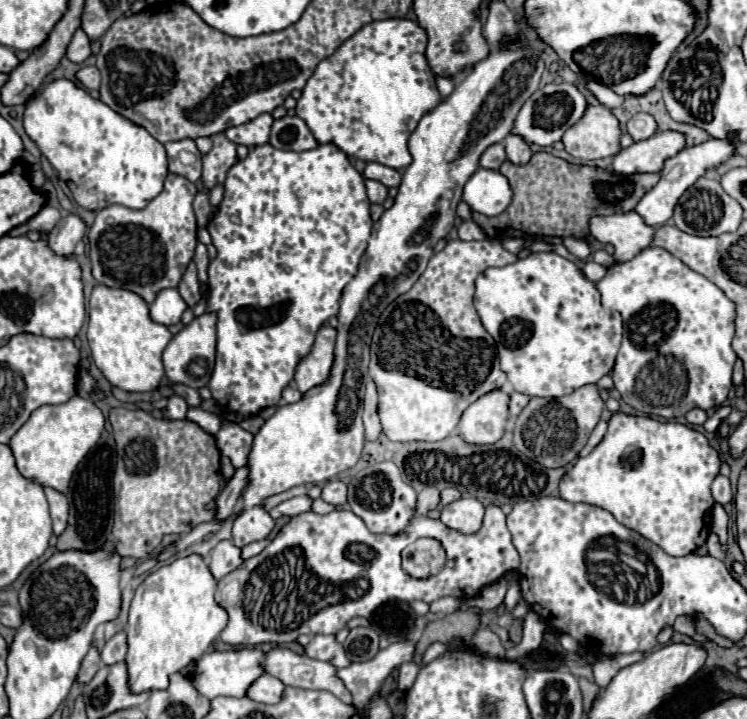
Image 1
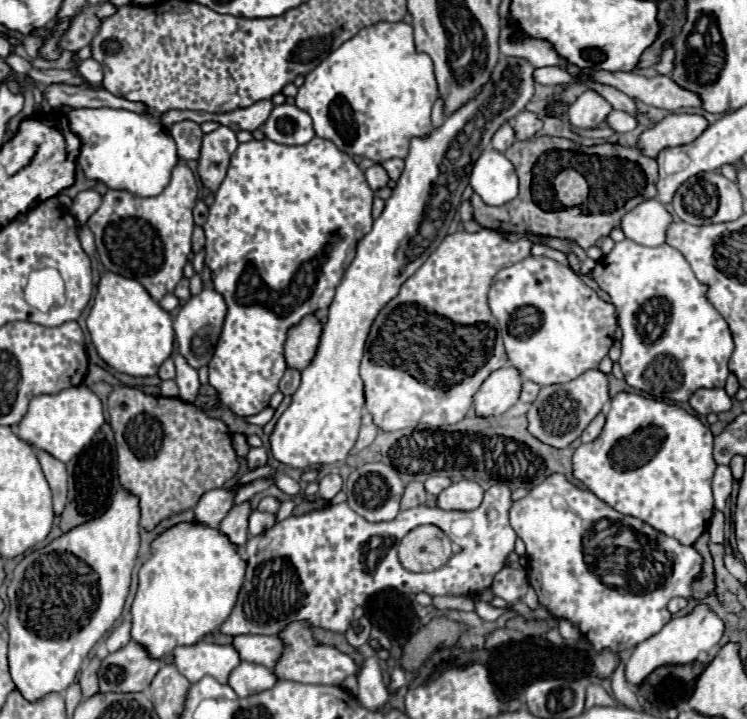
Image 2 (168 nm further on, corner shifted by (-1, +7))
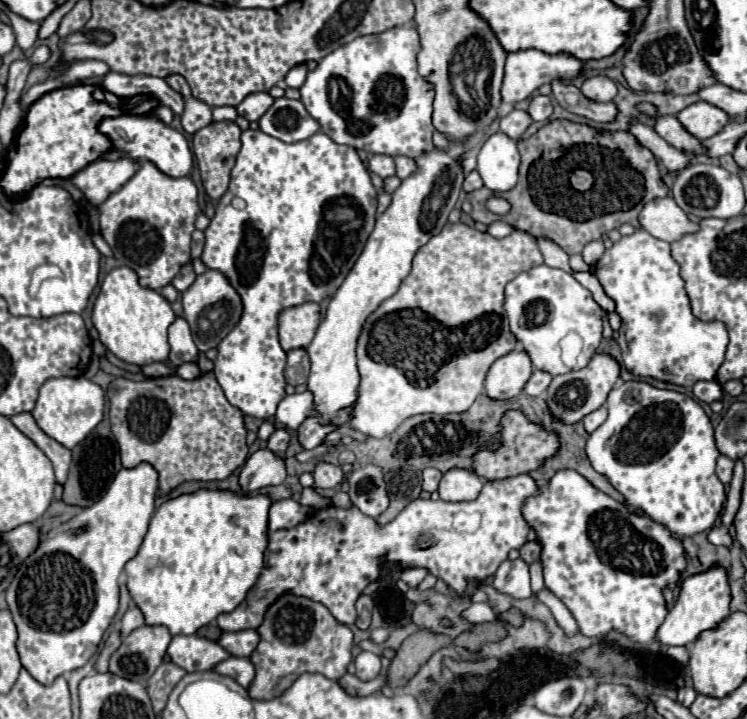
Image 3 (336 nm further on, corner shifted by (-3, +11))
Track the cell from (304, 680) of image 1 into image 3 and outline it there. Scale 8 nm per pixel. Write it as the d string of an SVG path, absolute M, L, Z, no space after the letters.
M241 630L241 632L225 632L219 638L219 644L231 654L231 656L245 656L249 658L251 652L259 644L259 632L257 630Z

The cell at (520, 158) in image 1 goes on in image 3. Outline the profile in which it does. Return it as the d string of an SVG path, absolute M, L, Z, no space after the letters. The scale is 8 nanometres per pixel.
M535 96L527 108L529 116L533 122L547 122L553 108L551 108L551 98L549 96Z

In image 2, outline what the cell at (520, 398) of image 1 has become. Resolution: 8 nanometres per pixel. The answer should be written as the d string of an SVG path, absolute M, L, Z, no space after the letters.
M525 380L525 382L523 382L523 390L521 390L521 400L523 400L523 402L533 402L533 400L537 398L539 390L541 390L539 384Z

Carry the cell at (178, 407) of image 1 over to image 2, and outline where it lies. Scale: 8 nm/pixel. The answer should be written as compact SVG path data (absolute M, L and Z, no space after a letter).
M175 352L173 354L173 360L175 360L175 368L177 368L177 384L179 384L179 398L185 400L185 402L195 402L197 398L197 392L199 392L199 376L197 376L197 370L193 366L187 364L187 360Z

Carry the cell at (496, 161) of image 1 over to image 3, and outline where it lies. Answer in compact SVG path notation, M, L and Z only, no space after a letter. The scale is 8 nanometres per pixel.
M513 110L501 118L501 132L507 134L511 140L519 140L521 134L529 128L531 118L523 110Z

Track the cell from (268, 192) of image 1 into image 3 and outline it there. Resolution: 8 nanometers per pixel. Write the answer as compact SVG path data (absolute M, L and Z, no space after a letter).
M259 130L241 134L241 150L231 170L229 188L219 198L215 216L205 230L207 242L201 260L207 268L221 272L243 302L239 324L217 346L213 370L227 400L243 414L261 420L273 418L279 400L285 396L283 368L287 362L287 354L277 338L279 314L305 302L321 302L337 292L375 226L375 210L377 190L355 148L335 144L323 132L295 144L271 140L271 136Z

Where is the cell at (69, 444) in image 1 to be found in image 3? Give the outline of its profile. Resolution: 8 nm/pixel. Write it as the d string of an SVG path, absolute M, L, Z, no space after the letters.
M85 376L51 378L41 386L39 398L37 398L37 404L31 412L31 416L35 418L37 426L49 438L53 438L59 444L63 444L65 448L73 450L103 420L103 410L105 410L105 396L103 396L103 390L95 382L87 380Z

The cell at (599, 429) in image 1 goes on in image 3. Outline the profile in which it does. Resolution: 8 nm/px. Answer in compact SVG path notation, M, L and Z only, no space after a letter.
M601 406L601 408L597 408L595 412L591 412L591 414L587 414L587 416L583 418L583 426L585 426L585 430L591 434L591 432L595 432L605 420L607 420L607 408Z

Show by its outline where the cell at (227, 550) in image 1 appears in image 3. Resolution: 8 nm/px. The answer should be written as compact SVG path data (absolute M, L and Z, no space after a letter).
M267 448L257 450L247 458L245 466L241 468L241 474L239 474L241 494L257 492L265 486L277 486L285 480L285 476L287 474L285 474L283 460L275 458L275 454L269 452Z

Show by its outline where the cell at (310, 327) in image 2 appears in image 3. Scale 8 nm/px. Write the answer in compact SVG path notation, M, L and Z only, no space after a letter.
M307 302L281 312L279 316L279 342L285 352L307 348L321 322L319 304Z

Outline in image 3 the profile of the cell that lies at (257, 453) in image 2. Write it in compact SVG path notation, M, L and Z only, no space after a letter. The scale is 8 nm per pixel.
M275 430L267 440L267 450L285 452L287 444L289 444L289 432L287 430Z

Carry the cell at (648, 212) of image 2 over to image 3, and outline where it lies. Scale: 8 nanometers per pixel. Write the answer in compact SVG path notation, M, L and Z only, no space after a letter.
M671 196L647 202L639 214L639 226L665 242L675 242L683 234L697 230L697 224L687 218Z

